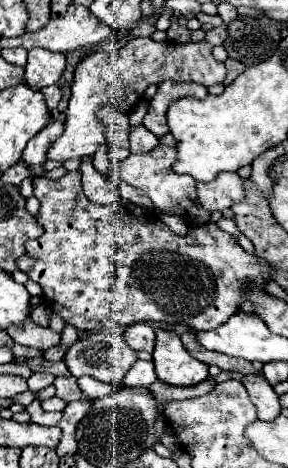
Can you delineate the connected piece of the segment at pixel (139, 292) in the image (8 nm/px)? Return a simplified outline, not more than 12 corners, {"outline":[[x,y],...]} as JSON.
{"outline":[[81,174],[35,178],[17,268],[77,330],[213,330],[271,268]]}

